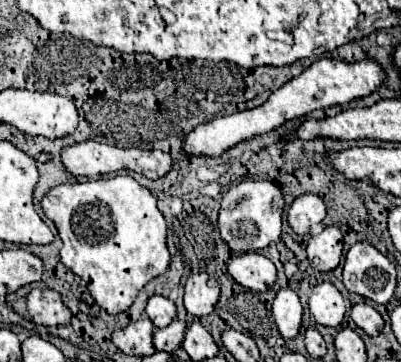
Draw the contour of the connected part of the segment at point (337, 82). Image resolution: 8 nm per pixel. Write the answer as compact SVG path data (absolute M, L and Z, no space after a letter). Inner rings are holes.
M320 58L314 64L310 64L302 74L294 76L284 86L274 90L262 106L252 108L252 110L242 110L242 112L236 112L230 116L220 116L220 118L214 118L210 122L196 126L190 134L184 136L182 152L184 152L184 156L218 158L228 148L232 148L244 140L250 140L254 136L268 134L290 120L298 120L306 114L310 114L312 110L328 108L334 104L348 104L350 100L368 96L382 82L384 82L384 72L374 60L360 60L354 64L346 64L346 62L332 60L332 58Z

